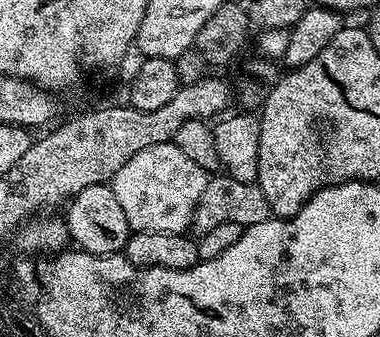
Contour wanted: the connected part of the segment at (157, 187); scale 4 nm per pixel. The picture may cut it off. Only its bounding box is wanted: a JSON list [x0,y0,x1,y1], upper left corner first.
[110,142,210,233]

